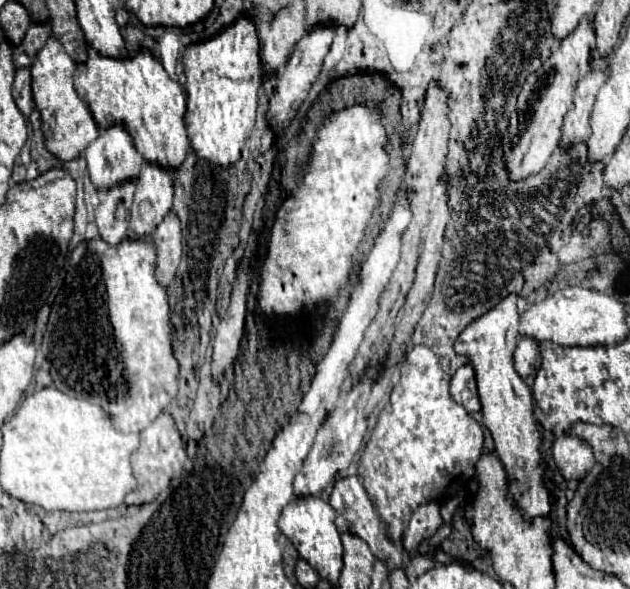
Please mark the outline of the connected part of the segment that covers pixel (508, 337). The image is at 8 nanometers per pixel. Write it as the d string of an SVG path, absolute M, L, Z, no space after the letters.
M516 294L506 296L490 312L478 316L470 322L458 336L454 350L460 356L466 356L476 372L478 394L482 402L482 422L492 432L496 452L512 476L510 494L518 502L526 518L542 516L550 512L550 490L542 480L540 466L540 442L542 430L538 420L532 414L532 394L524 380L516 374L512 366L512 354L518 344L518 308Z

